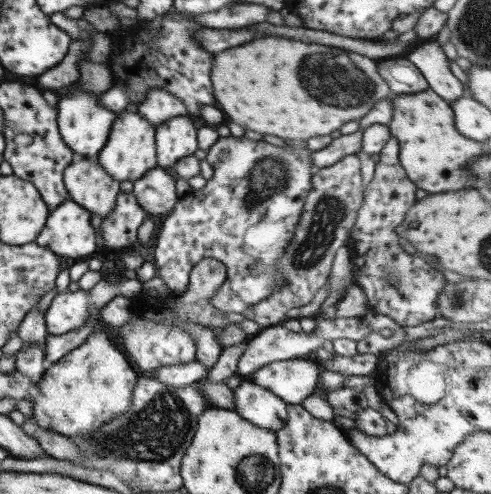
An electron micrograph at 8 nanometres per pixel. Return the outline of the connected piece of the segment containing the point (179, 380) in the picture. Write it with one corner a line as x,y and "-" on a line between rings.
196,360
185,364
175,364
147,371
146,375
156,378
159,382
175,388
187,386
205,378
208,371

